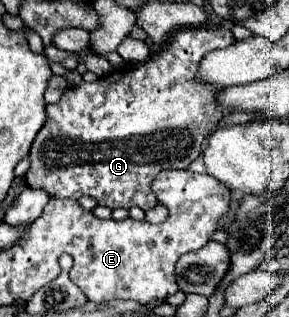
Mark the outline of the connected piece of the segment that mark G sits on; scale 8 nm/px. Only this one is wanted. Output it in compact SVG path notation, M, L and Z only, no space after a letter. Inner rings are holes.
M189 28L189 30L179 30L171 42L167 44L167 48L163 48L159 54L155 54L151 60L143 62L143 64L137 64L133 68L127 68L127 70L115 70L111 74L107 74L105 78L99 78L95 82L83 82L81 86L77 88L67 88L65 94L61 96L61 100L57 104L49 104L47 106L47 122L45 126L41 128L41 132L37 134L33 146L31 146L31 152L29 152L29 170L25 174L25 182L29 188L43 188L49 192L49 196L55 196L55 198L81 198L81 196L89 196L93 198L99 206L109 206L111 210L115 208L133 208L133 206L139 206L141 210L149 210L153 208L157 202L157 196L153 194L151 190L151 182L155 180L155 176L161 172L161 170L173 170L173 168L187 168L203 150L203 140L205 136L211 132L211 128L223 118L227 116L229 112L221 110L215 106L215 90L211 90L209 86L203 86L203 84L197 84L195 82L195 76L197 76L197 66L199 66L199 60L211 52L211 50L217 50L217 48L227 48L233 44L233 34L231 30L225 30L225 28Z

